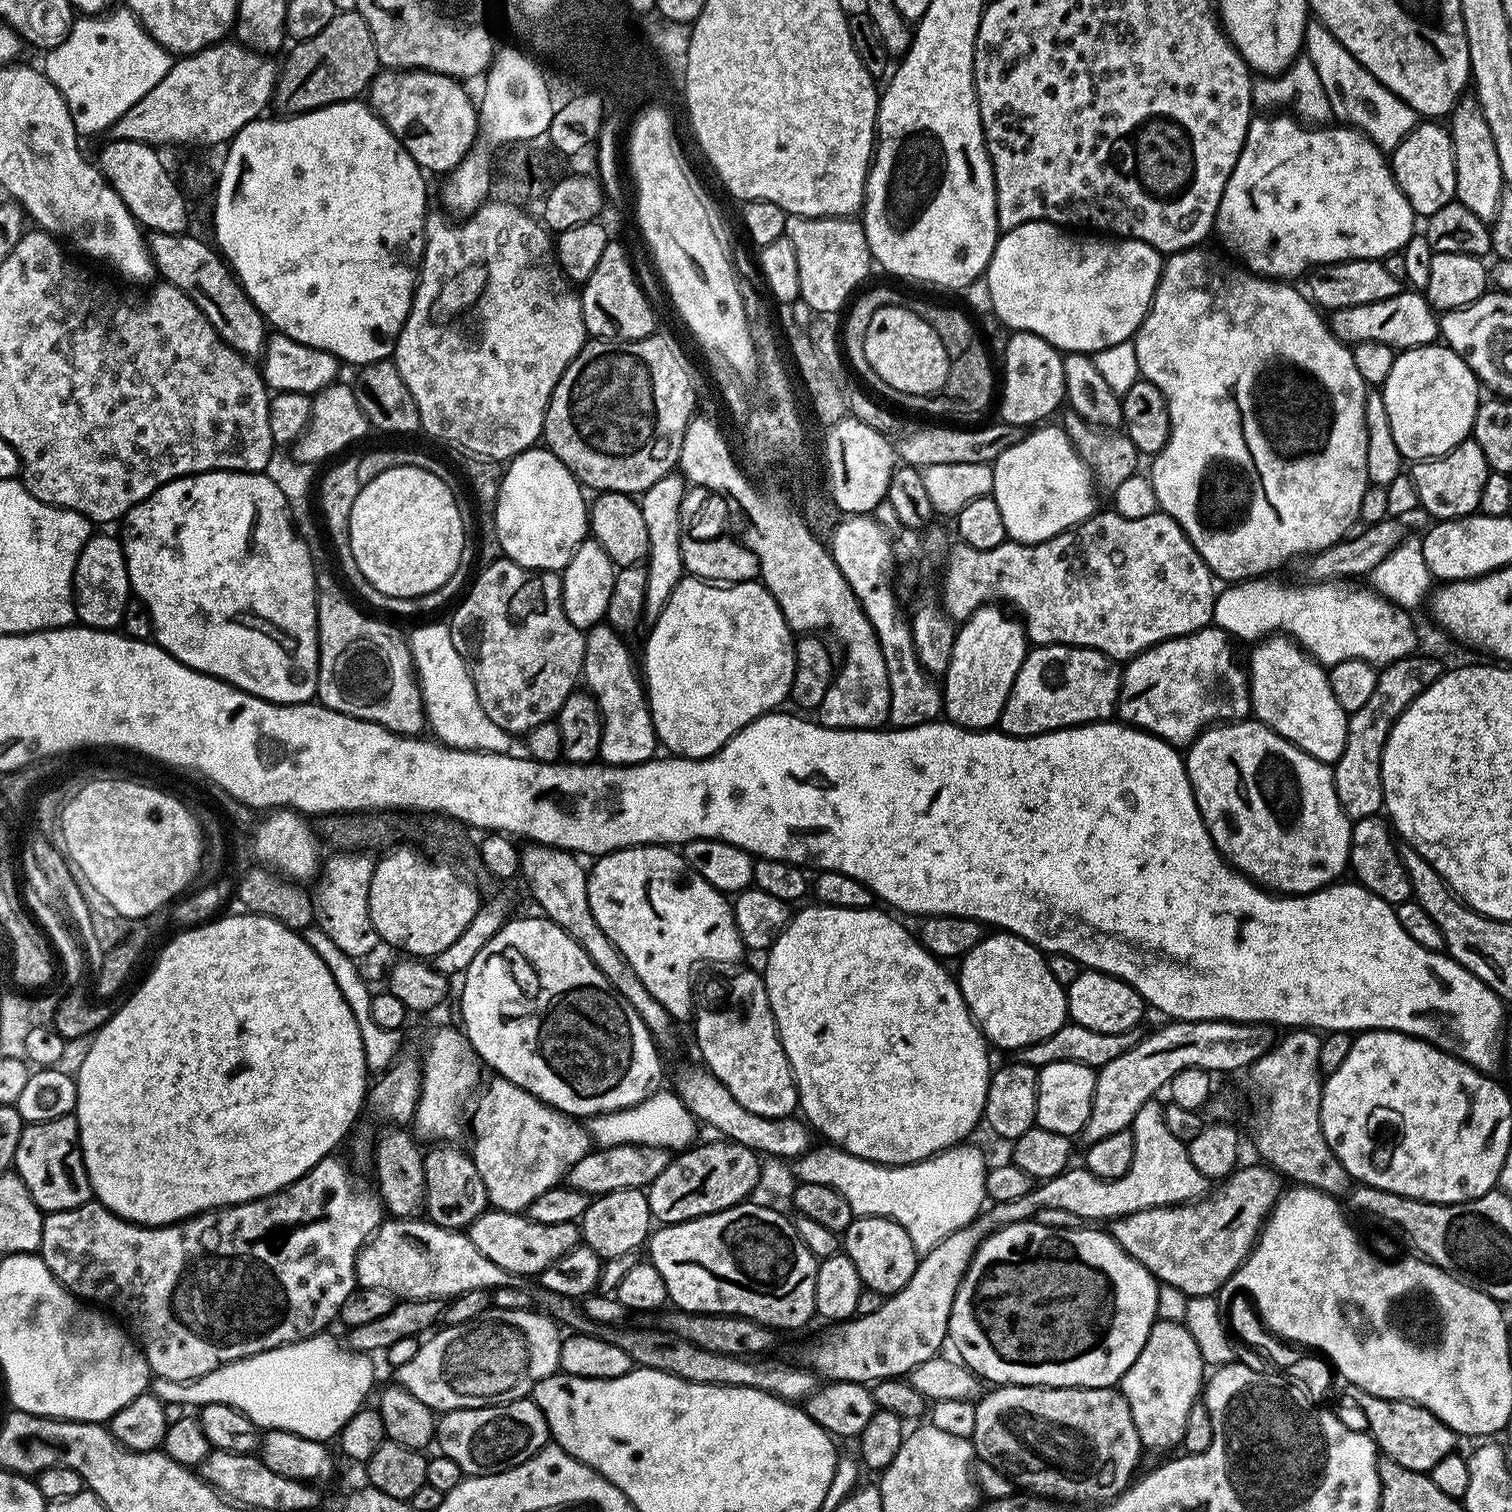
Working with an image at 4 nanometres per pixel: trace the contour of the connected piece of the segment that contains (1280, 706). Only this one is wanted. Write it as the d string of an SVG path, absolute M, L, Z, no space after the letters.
M1273 634L1257 643L1250 664L1251 715L1306 754L1335 765L1346 746L1349 713L1338 706L1325 665L1313 660L1295 640Z

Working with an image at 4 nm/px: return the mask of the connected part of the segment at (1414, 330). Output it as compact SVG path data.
M1401 290L1394 298L1386 298L1386 302L1335 309L1330 316L1330 327L1339 340L1353 345L1385 344L1393 350L1435 344L1440 336L1437 313L1428 303L1428 297L1416 290Z

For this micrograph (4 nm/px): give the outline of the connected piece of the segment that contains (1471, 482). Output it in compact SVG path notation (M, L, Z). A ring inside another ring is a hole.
M1466 439L1457 448L1433 460L1418 460L1411 465L1410 475L1418 490L1420 508L1432 515L1433 521L1457 520L1460 516L1471 516L1480 507L1482 485L1489 474L1486 454L1474 439Z

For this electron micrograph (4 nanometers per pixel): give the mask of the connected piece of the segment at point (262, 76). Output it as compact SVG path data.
M221 42L211 44L200 52L177 59L171 70L146 94L146 98L138 98L118 122L110 129L111 139L142 142L153 146L160 144L220 144L231 141L238 130L245 128L251 120L257 119L264 107L272 104L272 94L276 90L278 64L275 59L261 54L252 48L246 48L239 42Z

